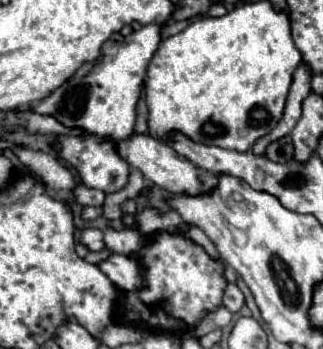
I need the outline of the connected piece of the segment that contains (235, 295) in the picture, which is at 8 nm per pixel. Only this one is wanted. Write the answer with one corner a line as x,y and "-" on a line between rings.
227,282
225,294
223,294
223,306
229,308
231,312
239,312
239,308
241,308
243,304
245,304
245,300
243,300
243,294
241,294
241,290
237,288
237,284

